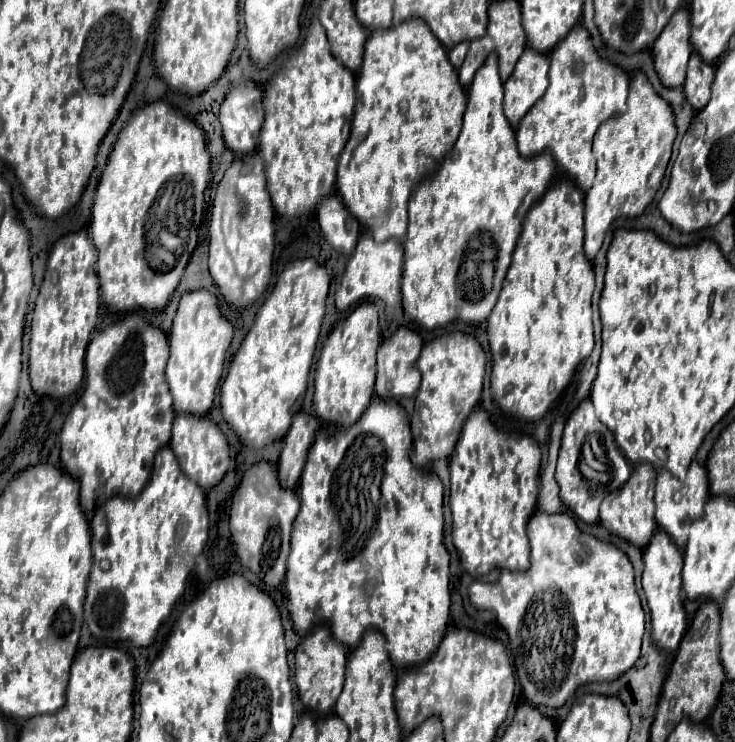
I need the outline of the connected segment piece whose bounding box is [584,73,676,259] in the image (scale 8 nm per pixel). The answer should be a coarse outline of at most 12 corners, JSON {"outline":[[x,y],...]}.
{"outline":[[644,73],[594,137],[584,251],[654,199],[674,111]]}

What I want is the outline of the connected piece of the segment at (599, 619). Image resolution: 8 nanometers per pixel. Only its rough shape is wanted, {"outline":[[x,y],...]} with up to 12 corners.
{"outline":[[566,513],[532,567],[470,585],[524,701],[562,707],[634,667],[634,569]]}

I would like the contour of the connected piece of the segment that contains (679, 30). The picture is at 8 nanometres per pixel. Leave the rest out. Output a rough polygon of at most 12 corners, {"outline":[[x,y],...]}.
{"outline":[[680,9],[652,47],[666,87],[684,85],[690,13]]}

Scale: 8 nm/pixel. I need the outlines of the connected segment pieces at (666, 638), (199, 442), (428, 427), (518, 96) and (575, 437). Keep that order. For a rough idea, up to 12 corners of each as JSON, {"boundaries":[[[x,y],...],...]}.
{"boundaries":[[[662,529],[644,549],[652,641],[674,653],[688,627],[682,551]],[[176,415],[170,447],[204,491],[230,467],[208,417]],[[456,331],[424,345],[412,461],[454,453],[486,353]],[[526,47],[504,83],[512,129],[548,89],[550,59]],[[592,401],[568,417],[556,467],[560,501],[598,523],[632,465]]]}

